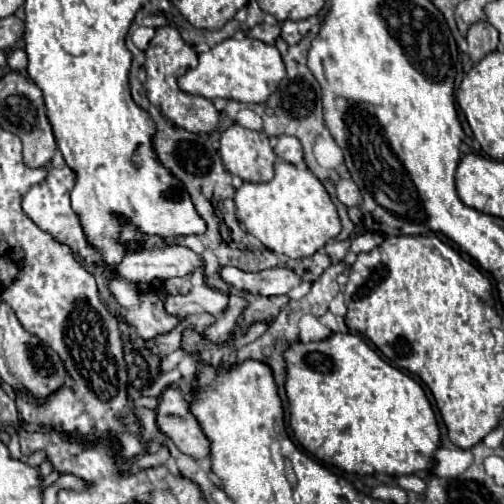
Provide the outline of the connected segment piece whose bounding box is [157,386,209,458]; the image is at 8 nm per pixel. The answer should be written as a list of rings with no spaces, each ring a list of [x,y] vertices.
[[[165,388],[159,398],[157,426],[161,434],[173,440],[173,444],[193,458],[209,456],[209,440],[205,438],[195,416],[189,412],[189,404],[181,390]]]

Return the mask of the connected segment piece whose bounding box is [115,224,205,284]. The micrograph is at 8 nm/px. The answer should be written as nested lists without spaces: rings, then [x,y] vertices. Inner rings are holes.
[[[123,224],[123,236],[119,236],[119,240],[127,244],[127,256],[123,256],[123,260],[115,266],[115,274],[123,276],[123,280],[133,284],[151,280],[169,280],[205,268],[201,256],[195,254],[191,248],[185,248],[181,244],[165,244],[161,236],[139,236],[139,232],[131,228],[131,224]],[[135,244],[143,244],[143,248],[135,248]]]

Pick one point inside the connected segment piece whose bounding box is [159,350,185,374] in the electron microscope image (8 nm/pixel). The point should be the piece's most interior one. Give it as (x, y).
(169, 362)

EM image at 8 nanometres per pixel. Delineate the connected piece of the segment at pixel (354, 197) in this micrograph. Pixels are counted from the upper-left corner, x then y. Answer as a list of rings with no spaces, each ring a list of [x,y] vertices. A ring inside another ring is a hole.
[[[341,178],[337,184],[337,198],[349,208],[349,206],[361,206],[363,196],[357,188],[357,184],[351,178]]]

